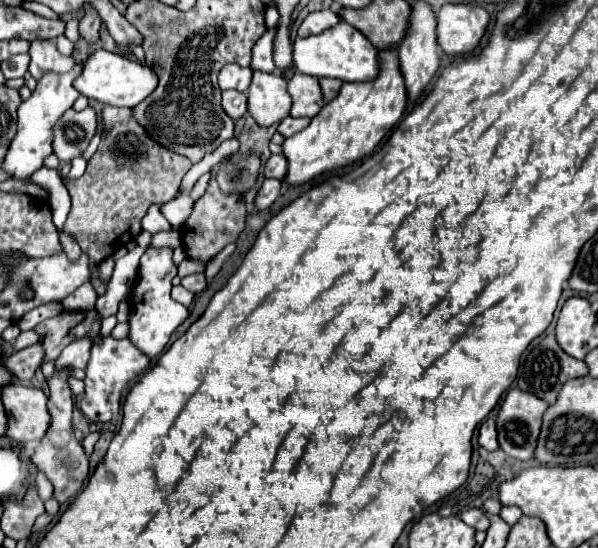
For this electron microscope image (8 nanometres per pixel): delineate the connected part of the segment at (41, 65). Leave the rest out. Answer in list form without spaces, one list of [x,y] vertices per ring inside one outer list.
[[[34,40],[30,48],[30,58],[30,74],[34,76],[34,80],[40,80],[46,72],[64,74],[74,68],[74,60],[64,58],[48,40]]]

